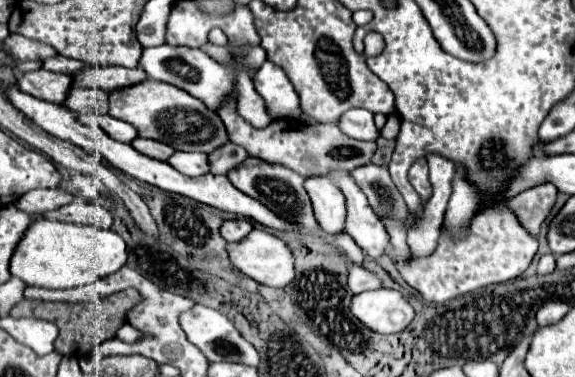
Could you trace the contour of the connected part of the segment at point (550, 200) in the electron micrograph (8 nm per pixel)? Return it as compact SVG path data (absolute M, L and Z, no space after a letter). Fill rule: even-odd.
M541 183L517 193L509 201L509 207L515 211L523 227L531 231L531 235L537 235L541 223L545 221L545 217L549 215L555 203L555 195L557 195L557 189L553 183Z

